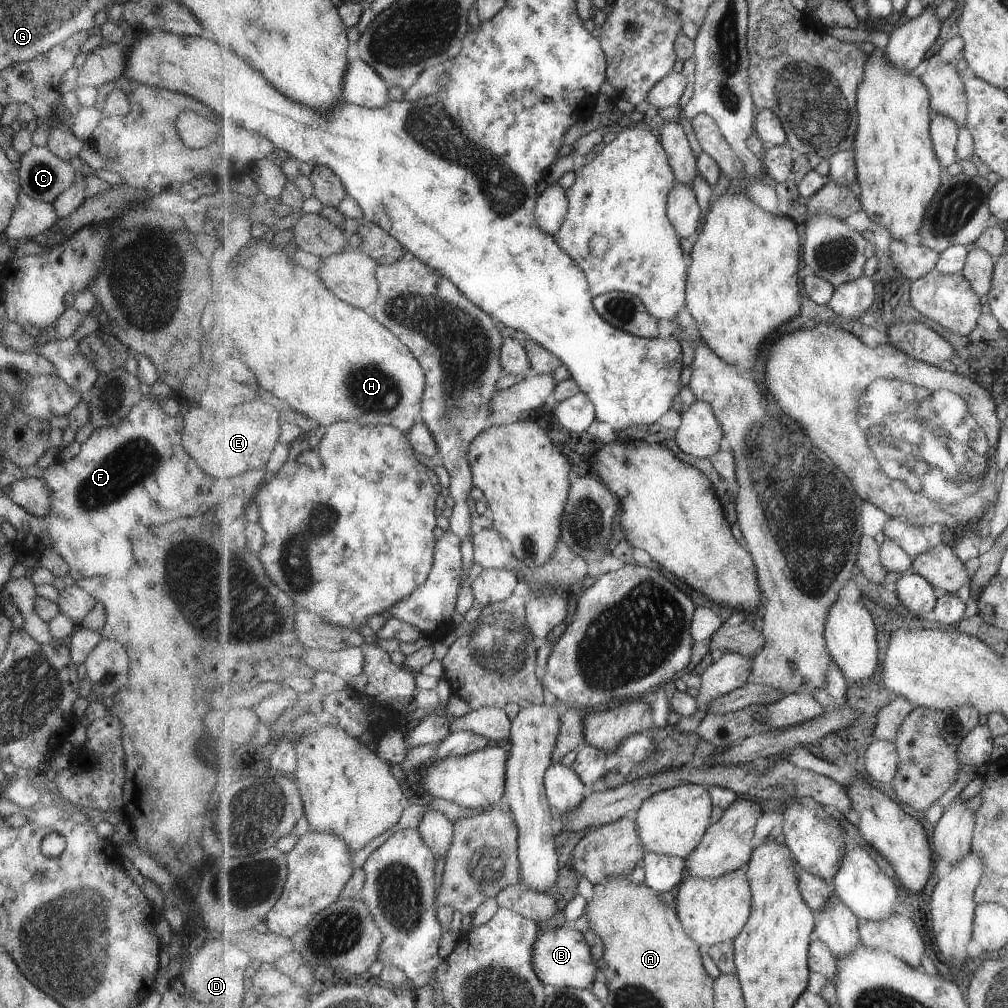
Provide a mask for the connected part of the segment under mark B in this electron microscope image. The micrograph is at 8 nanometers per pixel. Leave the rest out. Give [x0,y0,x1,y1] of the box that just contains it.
[533,923,601,989]

